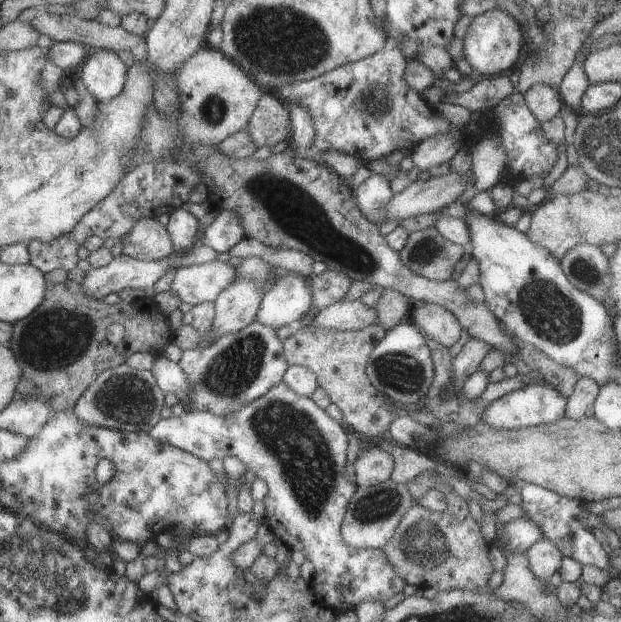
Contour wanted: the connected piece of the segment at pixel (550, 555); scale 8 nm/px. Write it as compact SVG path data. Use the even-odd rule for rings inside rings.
M545 537L539 538L537 542L529 545L525 552L527 568L537 580L552 579L558 570L563 555Z

